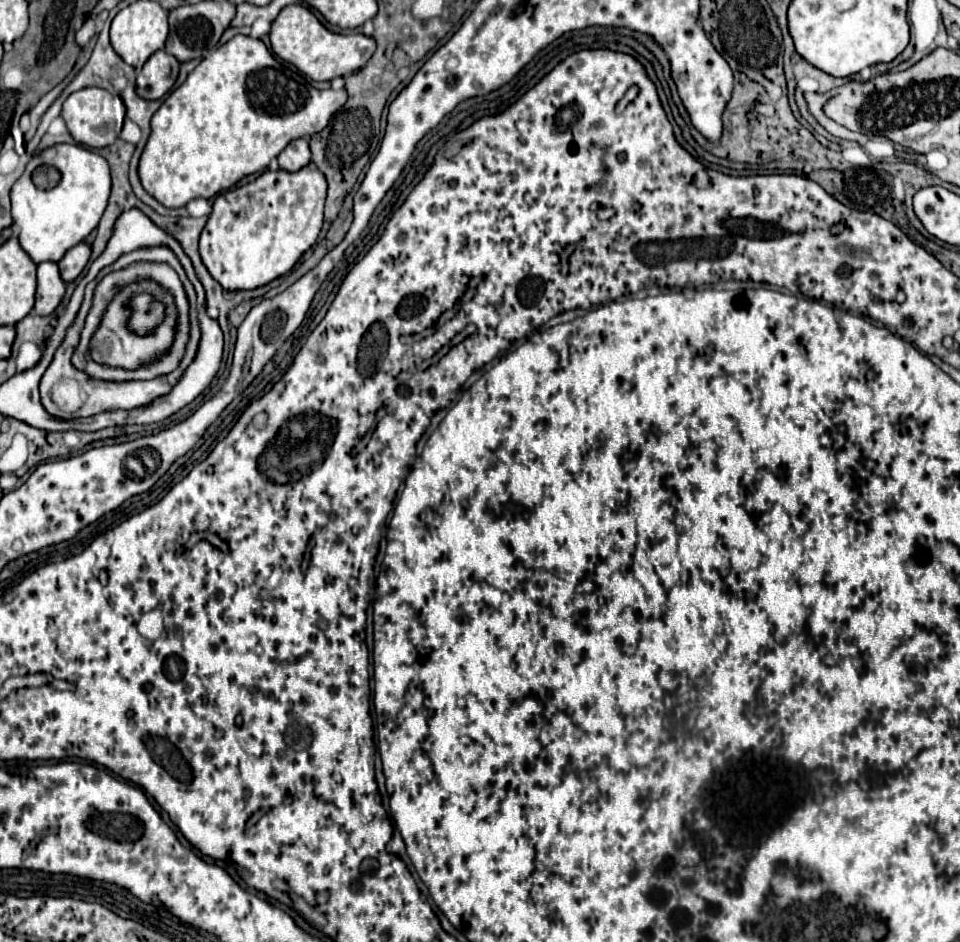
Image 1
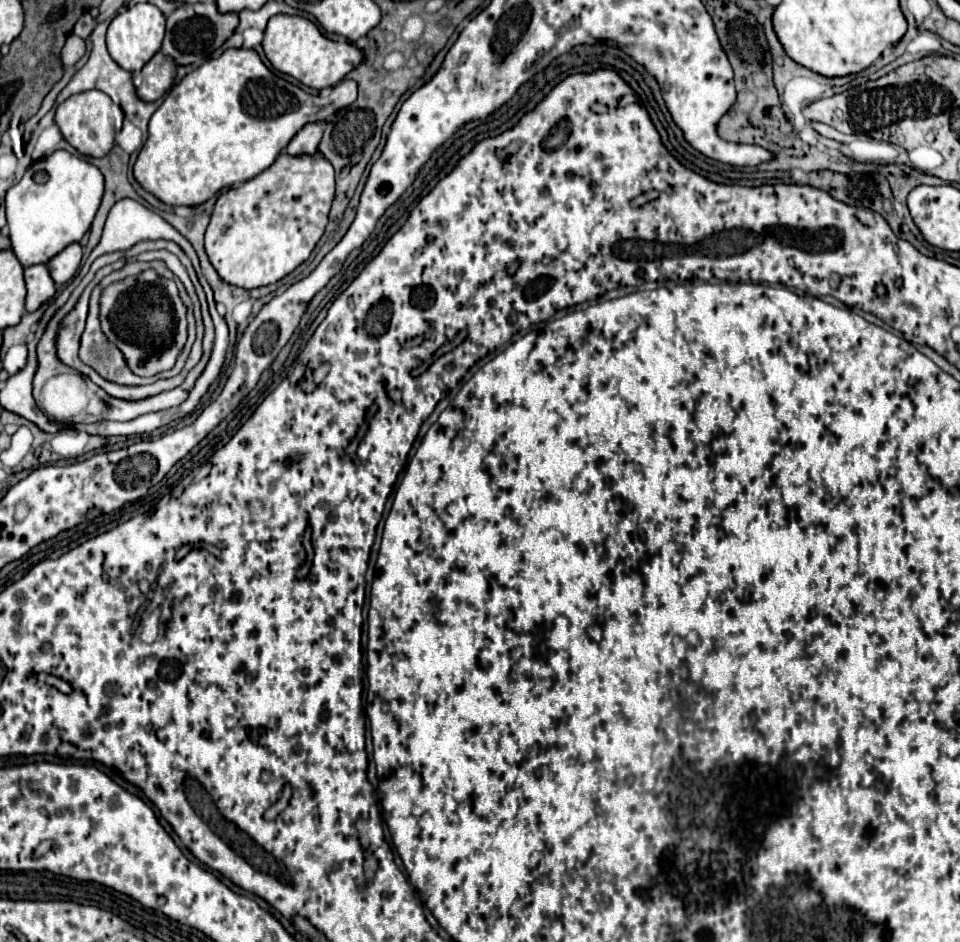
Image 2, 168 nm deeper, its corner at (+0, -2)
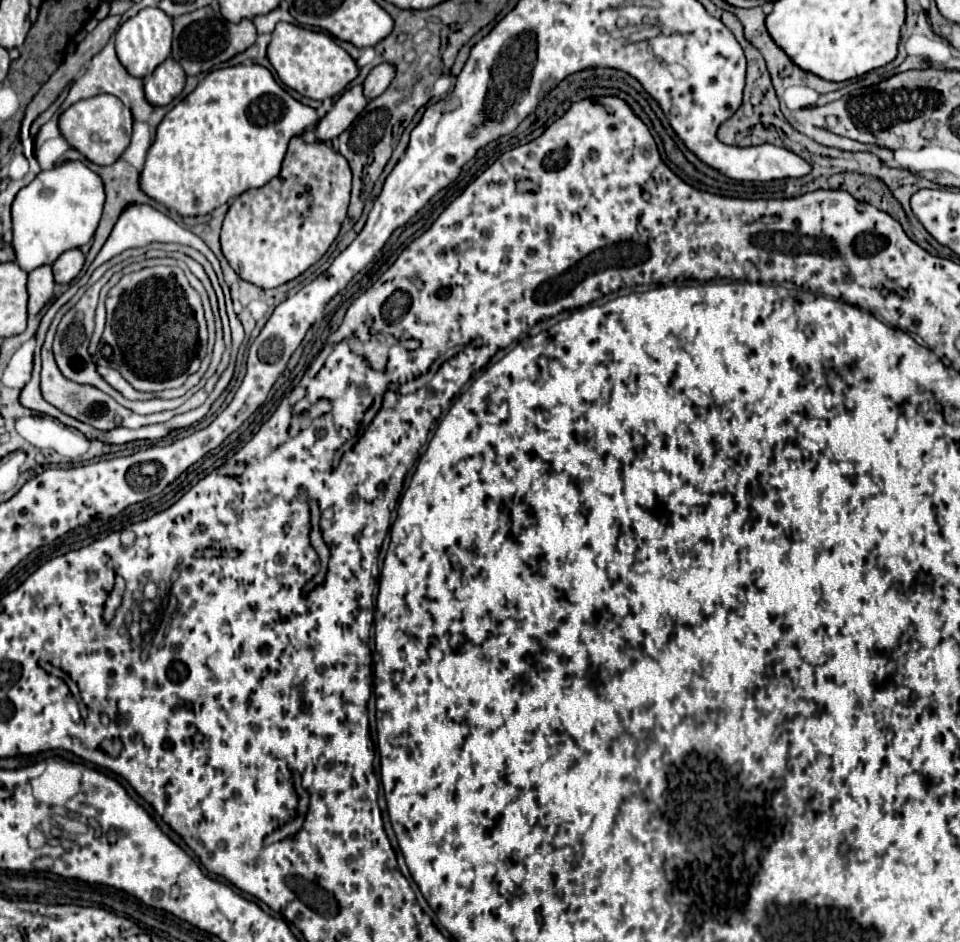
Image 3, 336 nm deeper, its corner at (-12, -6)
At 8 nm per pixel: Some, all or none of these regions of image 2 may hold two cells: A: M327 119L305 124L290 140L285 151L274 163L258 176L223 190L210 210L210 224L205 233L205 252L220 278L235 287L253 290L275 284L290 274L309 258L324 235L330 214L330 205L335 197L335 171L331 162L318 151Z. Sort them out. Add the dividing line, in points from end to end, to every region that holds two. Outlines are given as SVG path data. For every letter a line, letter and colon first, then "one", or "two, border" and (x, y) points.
A: two, border (285, 151), (291, 155), (318, 153)

